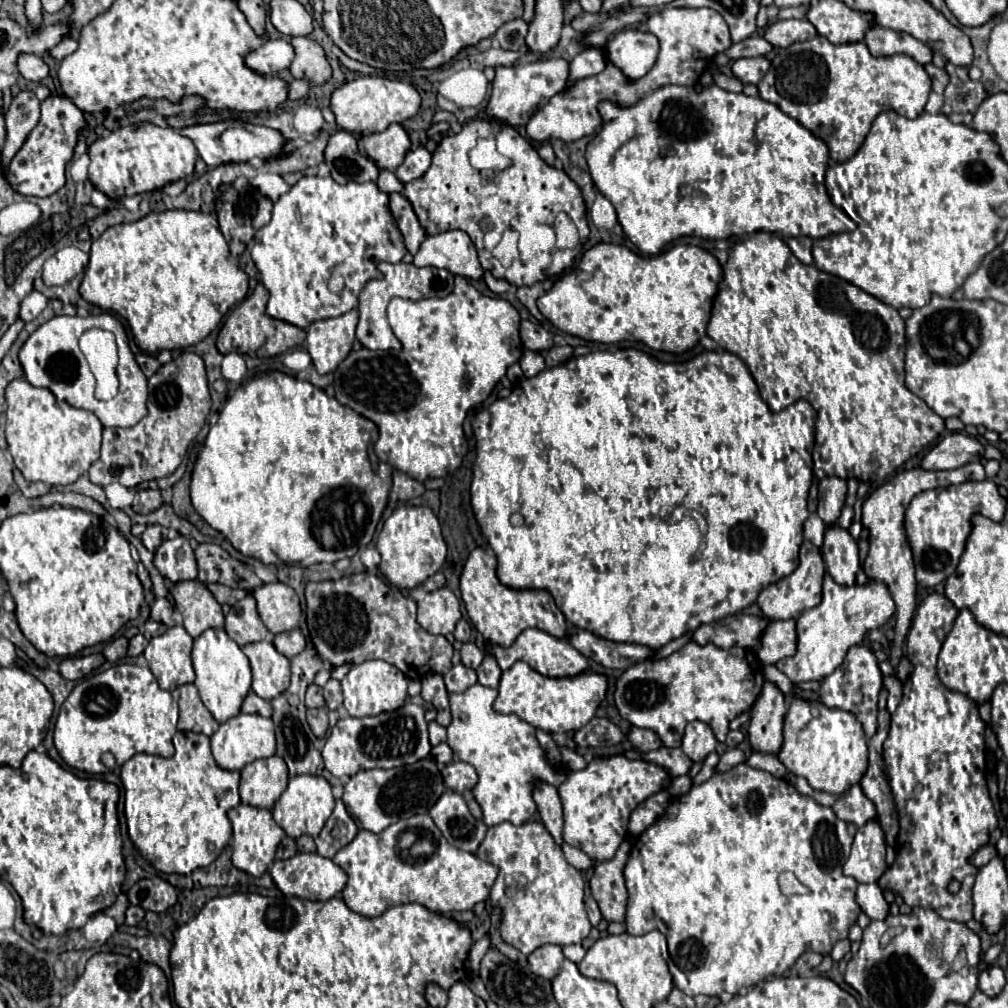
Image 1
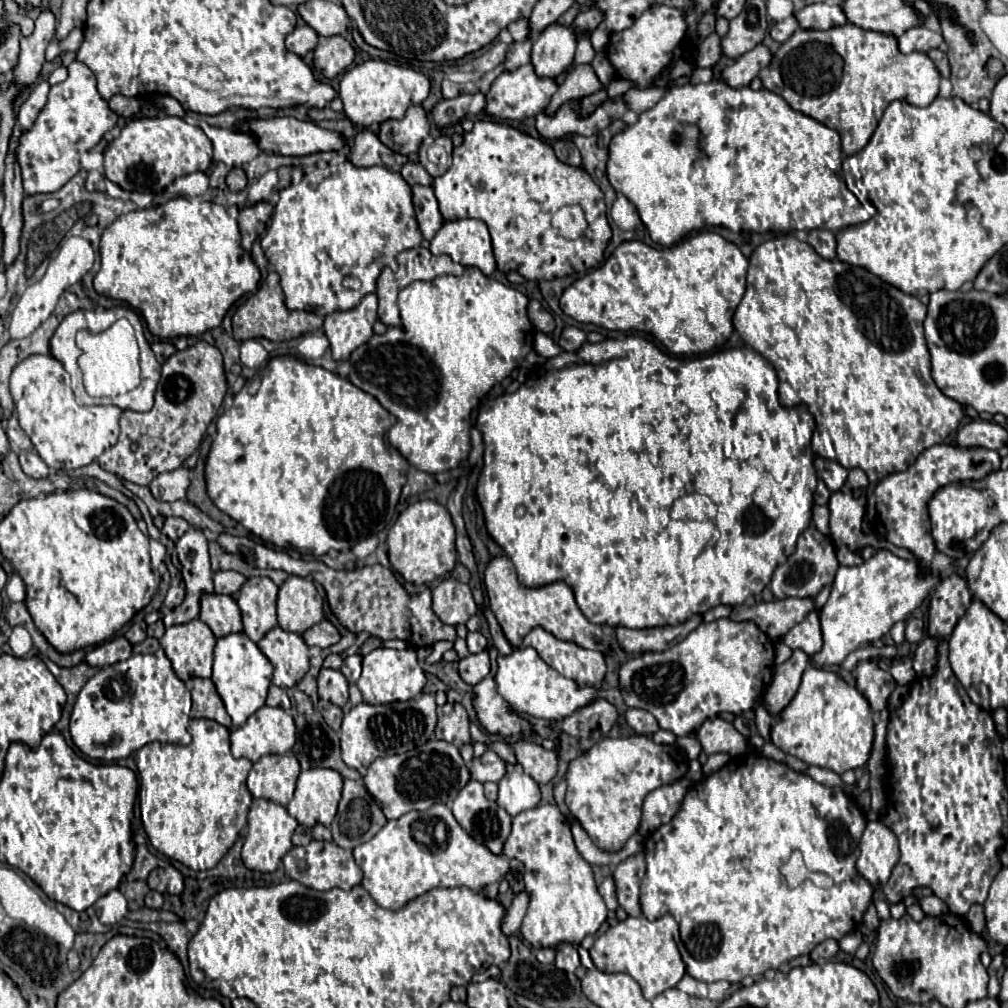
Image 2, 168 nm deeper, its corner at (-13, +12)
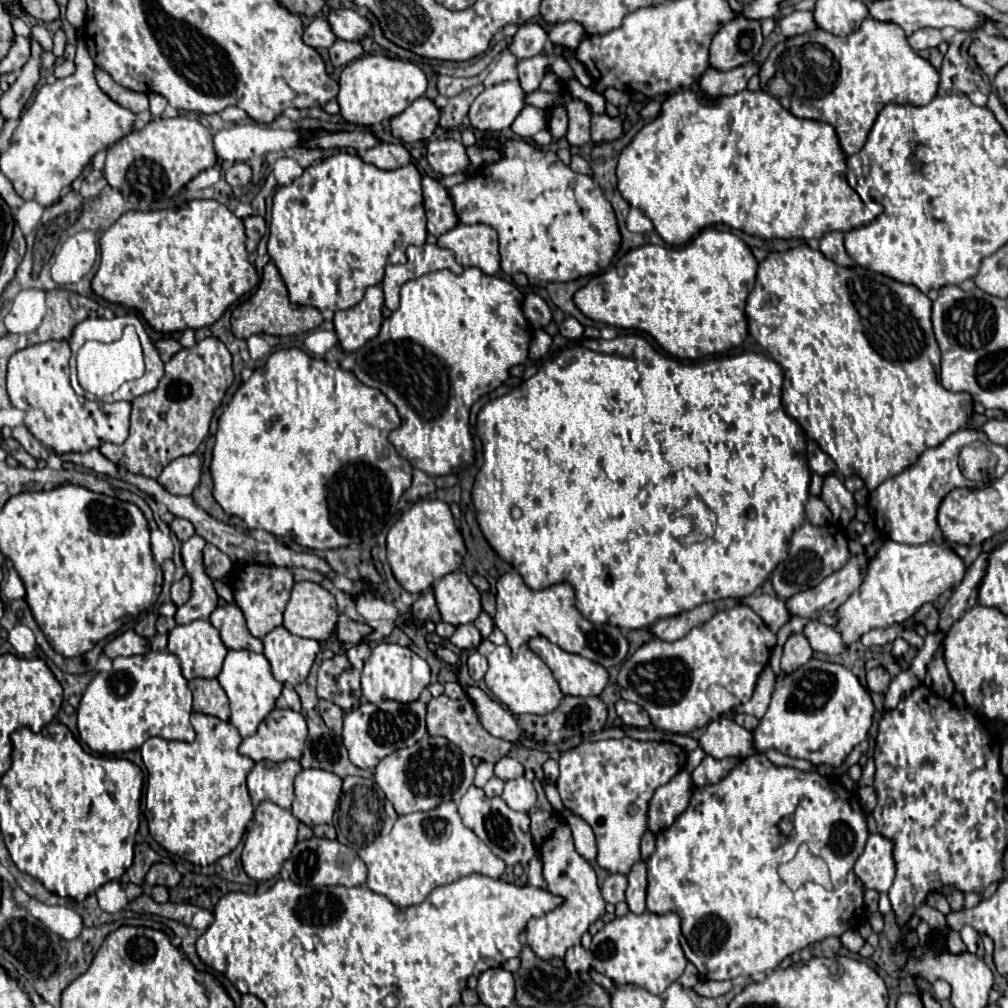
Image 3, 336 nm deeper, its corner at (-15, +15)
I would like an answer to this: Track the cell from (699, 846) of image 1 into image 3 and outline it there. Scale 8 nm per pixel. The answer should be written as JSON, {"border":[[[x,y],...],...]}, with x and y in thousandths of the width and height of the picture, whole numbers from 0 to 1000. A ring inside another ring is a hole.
{"border":[[[746,748],[742,752],[736,752],[728,760],[728,764],[724,764],[724,768],[718,770],[718,774],[714,774],[712,778],[690,782],[683,802],[669,813],[667,821],[661,821],[659,825],[655,825],[651,829],[651,841],[649,841],[647,849],[643,851],[641,901],[649,907],[671,905],[675,909],[677,927],[679,927],[685,942],[692,950],[692,954],[688,954],[688,956],[690,956],[696,970],[700,970],[700,972],[726,972],[730,968],[742,970],[742,968],[748,968],[748,966],[756,966],[756,964],[772,960],[772,956],[780,948],[784,948],[784,946],[788,946],[788,944],[792,944],[792,942],[796,942],[796,940],[800,940],[808,935],[813,935],[821,929],[833,929],[839,923],[851,921],[857,915],[857,877],[853,877],[853,873],[851,873],[851,869],[847,867],[845,861],[847,861],[849,851],[857,843],[859,831],[861,831],[859,808],[853,800],[853,794],[851,794],[849,788],[841,786],[833,776],[819,772],[819,770],[813,770],[812,766],[796,766],[796,764],[790,764],[786,760],[768,760],[758,748]]]}

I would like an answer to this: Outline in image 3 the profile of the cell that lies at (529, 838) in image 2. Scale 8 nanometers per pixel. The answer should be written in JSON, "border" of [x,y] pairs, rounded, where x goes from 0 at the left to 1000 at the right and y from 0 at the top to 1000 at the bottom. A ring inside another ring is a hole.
{"border":[[[538,802],[524,806],[524,810],[526,810],[528,835],[540,857],[538,867],[542,873],[542,883],[548,885],[550,889],[560,891],[560,895],[552,899],[548,905],[542,905],[538,911],[524,913],[522,929],[526,940],[534,950],[538,952],[546,952],[550,948],[558,950],[565,938],[575,937],[575,931],[583,923],[583,919],[601,907],[599,903],[601,895],[595,887],[589,861],[569,841],[569,833],[563,817],[552,806],[544,806]]]}

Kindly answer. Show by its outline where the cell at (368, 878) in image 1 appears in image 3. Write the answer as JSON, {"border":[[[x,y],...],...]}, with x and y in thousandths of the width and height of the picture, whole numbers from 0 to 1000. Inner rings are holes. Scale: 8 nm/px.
{"border":[[[440,796],[429,802],[429,806],[395,810],[387,827],[359,841],[357,851],[365,859],[365,881],[397,901],[417,897],[433,879],[452,875],[454,871],[466,867],[496,871],[502,863],[502,857],[458,817],[450,796]]]}

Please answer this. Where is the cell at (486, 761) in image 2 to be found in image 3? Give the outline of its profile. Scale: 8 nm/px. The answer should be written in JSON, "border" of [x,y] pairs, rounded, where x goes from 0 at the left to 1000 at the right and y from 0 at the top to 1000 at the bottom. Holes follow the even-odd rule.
{"border":[[[496,752],[492,758],[490,758],[490,770],[498,772],[498,774],[506,774],[506,772],[516,772],[520,768],[520,762],[514,754],[510,752]]]}

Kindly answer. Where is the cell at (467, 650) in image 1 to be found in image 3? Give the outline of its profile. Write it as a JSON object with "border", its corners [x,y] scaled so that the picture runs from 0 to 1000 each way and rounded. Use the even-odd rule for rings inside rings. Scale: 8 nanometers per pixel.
{"border":[[[460,619],[460,621],[452,623],[446,637],[450,641],[454,641],[456,645],[468,645],[468,643],[474,643],[474,639],[478,637],[478,631],[470,619]]]}

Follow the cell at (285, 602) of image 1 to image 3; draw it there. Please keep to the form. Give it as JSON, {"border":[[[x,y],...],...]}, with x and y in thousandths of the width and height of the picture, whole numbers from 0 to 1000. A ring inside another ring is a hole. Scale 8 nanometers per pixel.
{"border":[[[294,577],[282,605],[282,623],[288,629],[325,635],[335,615],[333,595],[313,577]]]}

